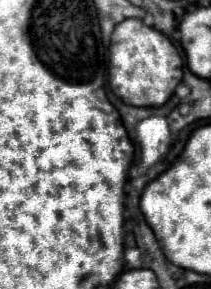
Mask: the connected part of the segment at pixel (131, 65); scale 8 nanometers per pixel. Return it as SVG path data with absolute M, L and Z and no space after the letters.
M138 18L120 22L114 28L110 44L110 90L130 106L162 106L182 82L182 58L174 44L158 30Z

